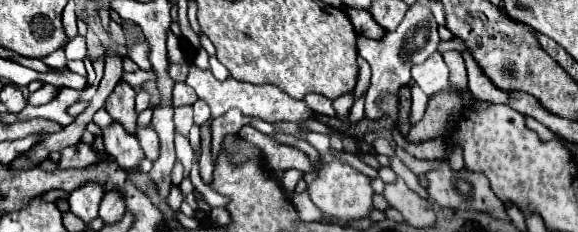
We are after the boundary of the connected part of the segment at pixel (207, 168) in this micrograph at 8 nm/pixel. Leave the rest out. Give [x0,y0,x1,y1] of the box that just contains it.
[199,121,213,184]

